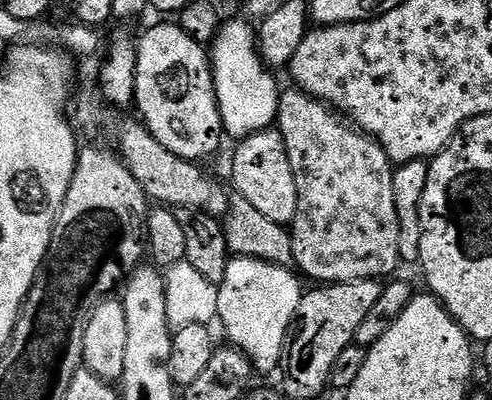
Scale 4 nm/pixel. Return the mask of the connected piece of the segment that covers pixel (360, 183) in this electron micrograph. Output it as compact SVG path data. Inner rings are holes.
M296 88L282 93L275 129L283 136L283 144L287 144L287 160L291 160L291 172L295 172L295 192L299 192L299 204L291 223L293 266L306 279L314 278L317 284L358 282L368 278L385 280L393 276L388 274L395 273L402 260L393 187L395 167L387 152L383 152L370 134L357 129L332 106L326 106Z

